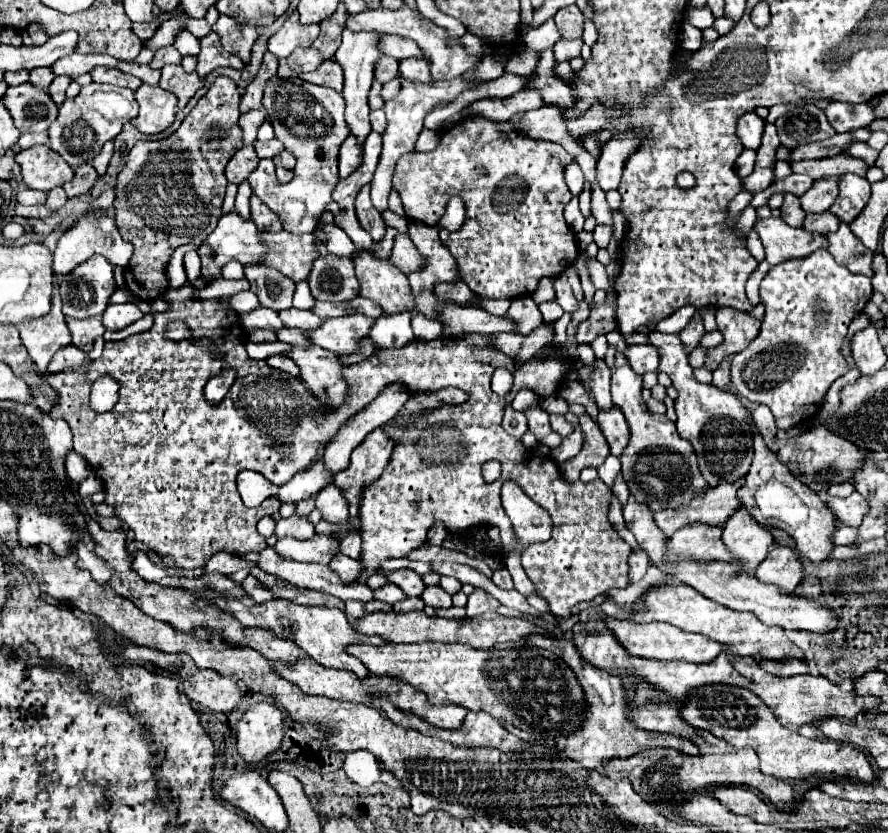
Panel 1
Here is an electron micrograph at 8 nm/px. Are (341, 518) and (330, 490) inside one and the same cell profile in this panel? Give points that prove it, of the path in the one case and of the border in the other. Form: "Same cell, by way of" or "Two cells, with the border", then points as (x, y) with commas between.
Same cell, by way of (328, 505)

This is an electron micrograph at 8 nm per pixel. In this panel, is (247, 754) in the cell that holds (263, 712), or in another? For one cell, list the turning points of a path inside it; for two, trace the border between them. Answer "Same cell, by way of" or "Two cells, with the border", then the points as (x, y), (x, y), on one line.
Same cell, by way of (253, 733)

